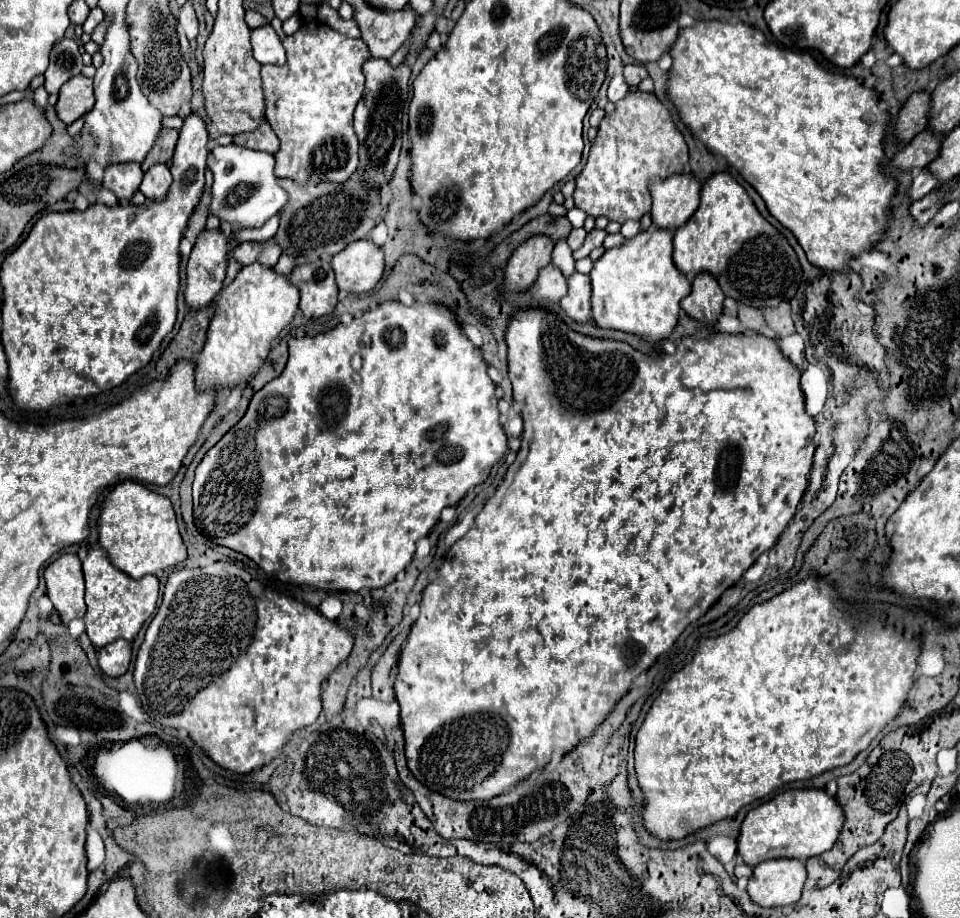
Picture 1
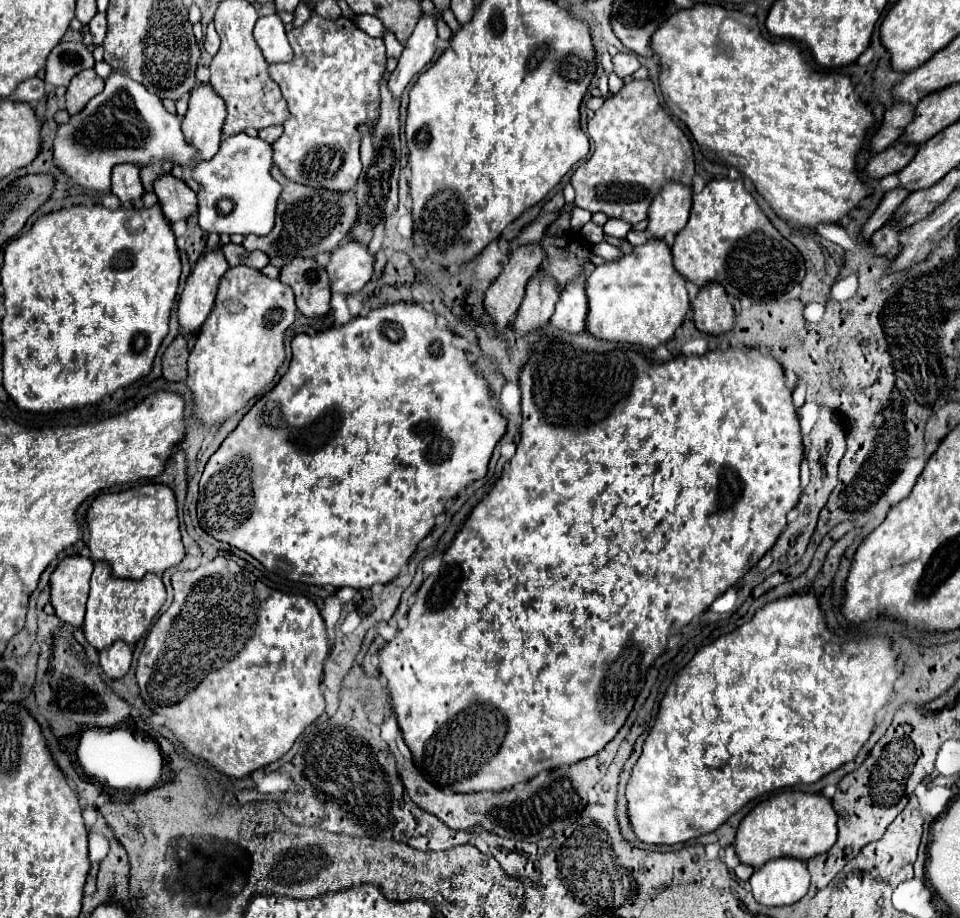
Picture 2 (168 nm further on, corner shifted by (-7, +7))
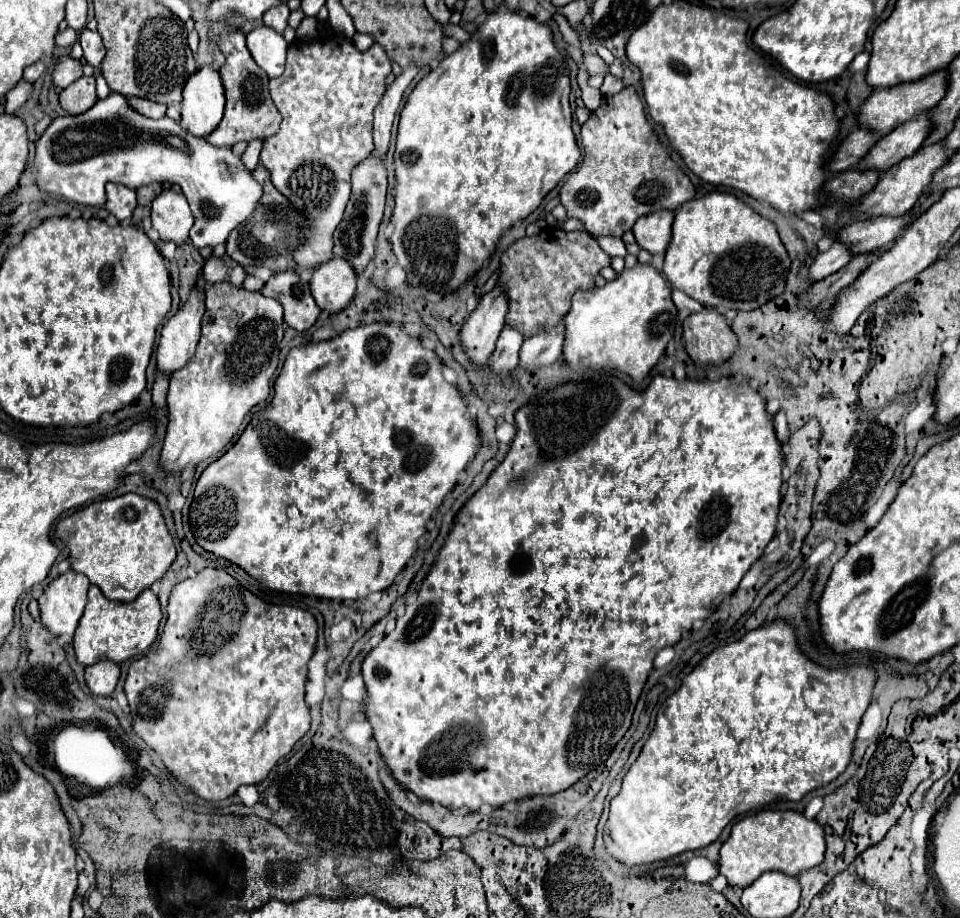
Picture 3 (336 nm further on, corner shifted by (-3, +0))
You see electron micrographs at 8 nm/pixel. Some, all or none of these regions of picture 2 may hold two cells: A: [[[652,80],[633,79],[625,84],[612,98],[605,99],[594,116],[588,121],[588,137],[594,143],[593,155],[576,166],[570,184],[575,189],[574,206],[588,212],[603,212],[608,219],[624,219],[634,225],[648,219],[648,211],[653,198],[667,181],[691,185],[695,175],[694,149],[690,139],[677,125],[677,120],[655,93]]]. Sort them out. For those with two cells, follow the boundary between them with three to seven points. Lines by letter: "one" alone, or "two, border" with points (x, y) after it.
A: one

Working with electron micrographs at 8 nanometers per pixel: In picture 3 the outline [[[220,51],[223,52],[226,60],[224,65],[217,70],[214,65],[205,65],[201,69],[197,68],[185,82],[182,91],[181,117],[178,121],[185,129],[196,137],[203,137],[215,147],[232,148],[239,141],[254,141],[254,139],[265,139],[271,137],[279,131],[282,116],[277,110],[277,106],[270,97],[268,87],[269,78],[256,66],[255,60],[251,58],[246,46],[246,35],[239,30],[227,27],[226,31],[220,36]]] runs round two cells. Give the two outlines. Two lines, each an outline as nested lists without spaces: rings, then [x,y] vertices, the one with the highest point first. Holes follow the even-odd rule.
[[[227,27],[220,37],[220,51],[223,52],[226,60],[220,67],[219,74],[225,90],[226,105],[221,123],[205,136],[205,140],[215,147],[232,148],[239,141],[249,143],[254,139],[263,140],[271,137],[279,131],[282,116],[270,97],[268,87],[270,77],[264,74],[251,58],[251,53],[246,46],[245,34]]]
[[[214,65],[197,68],[182,91],[181,117],[178,121],[196,137],[205,138],[223,119],[226,95],[219,70]]]

